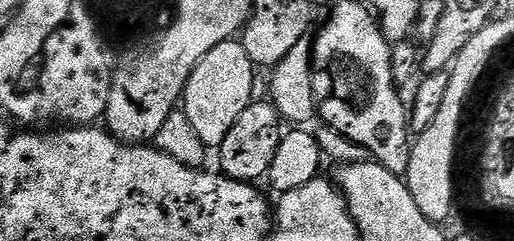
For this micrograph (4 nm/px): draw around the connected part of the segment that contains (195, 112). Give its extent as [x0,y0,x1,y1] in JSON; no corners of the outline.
[181,39,257,147]

